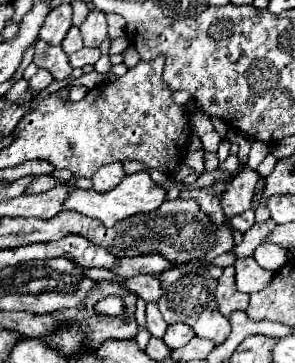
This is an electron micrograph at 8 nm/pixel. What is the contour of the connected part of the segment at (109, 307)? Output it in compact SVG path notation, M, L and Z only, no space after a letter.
M106 297L96 305L96 311L104 315L122 315L122 309L124 307L122 307L120 297Z

